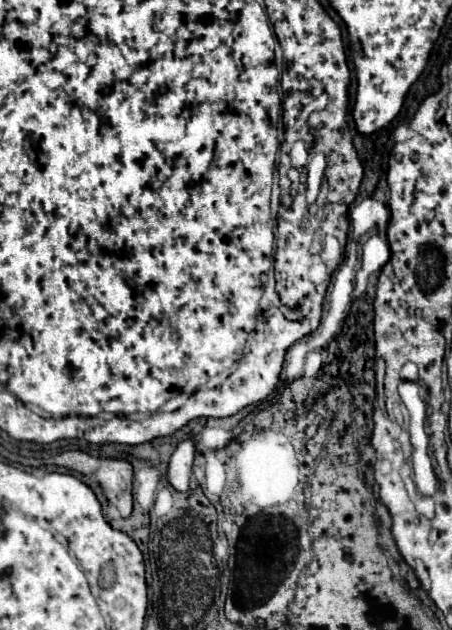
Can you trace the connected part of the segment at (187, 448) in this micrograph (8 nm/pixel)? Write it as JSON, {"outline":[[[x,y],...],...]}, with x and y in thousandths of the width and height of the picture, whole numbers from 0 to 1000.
{"outline":[[[423,697],[400,700],[387,713],[387,719],[378,722],[374,744],[369,744],[369,757],[392,779],[414,779],[418,776],[427,729],[431,729],[431,703]]]}

